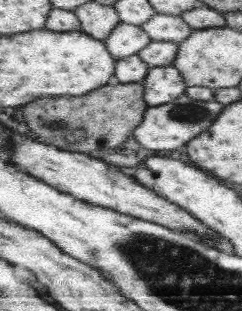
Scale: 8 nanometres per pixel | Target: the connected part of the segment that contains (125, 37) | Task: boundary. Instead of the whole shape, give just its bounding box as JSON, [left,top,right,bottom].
[106,22,154,59]

